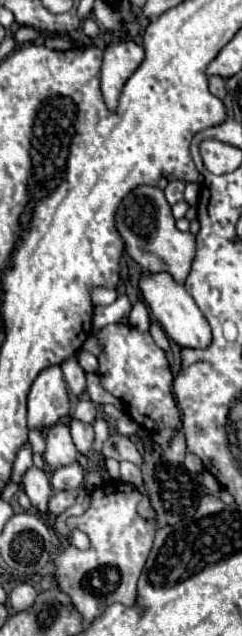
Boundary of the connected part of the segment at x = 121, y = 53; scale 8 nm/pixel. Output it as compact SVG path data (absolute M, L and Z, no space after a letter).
M120 41L106 47L102 63L102 93L110 111L116 111L124 83L130 79L132 71L140 67L142 61L144 49L134 41Z

